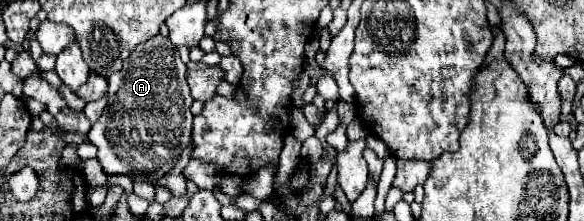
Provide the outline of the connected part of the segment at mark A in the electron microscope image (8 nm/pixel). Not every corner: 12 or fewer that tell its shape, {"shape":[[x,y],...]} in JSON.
{"shape":[[142,43],[88,141],[106,173],[158,181],[192,133],[178,51]]}

